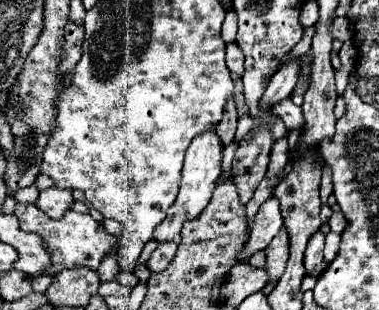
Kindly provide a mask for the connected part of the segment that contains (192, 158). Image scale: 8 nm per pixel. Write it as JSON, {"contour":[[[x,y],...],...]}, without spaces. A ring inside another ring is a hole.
{"contour":[[[214,129],[202,131],[202,135],[196,135],[186,151],[184,167],[182,167],[182,179],[180,179],[180,191],[176,201],[170,205],[170,211],[166,213],[166,219],[154,229],[154,239],[158,241],[176,241],[180,243],[180,229],[182,223],[188,219],[194,219],[202,213],[202,209],[210,203],[212,191],[216,187],[216,179],[222,175],[220,161],[222,161],[222,143]]]}

